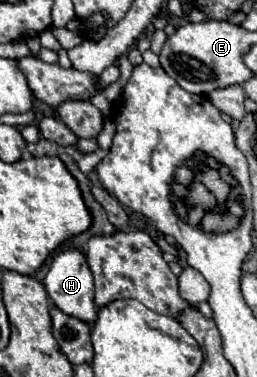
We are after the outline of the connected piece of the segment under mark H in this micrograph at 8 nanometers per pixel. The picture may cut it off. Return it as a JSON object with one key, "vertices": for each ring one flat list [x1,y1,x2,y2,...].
{"vertices":[[70,248,70,250,62,250,54,256,52,266,44,278,44,286,46,292,50,296,50,300,62,310,68,312,70,316,76,316,88,324,92,324,96,320,96,306,94,306,94,280,92,280,92,272,90,266,86,262,86,256,78,250,78,248]]}

